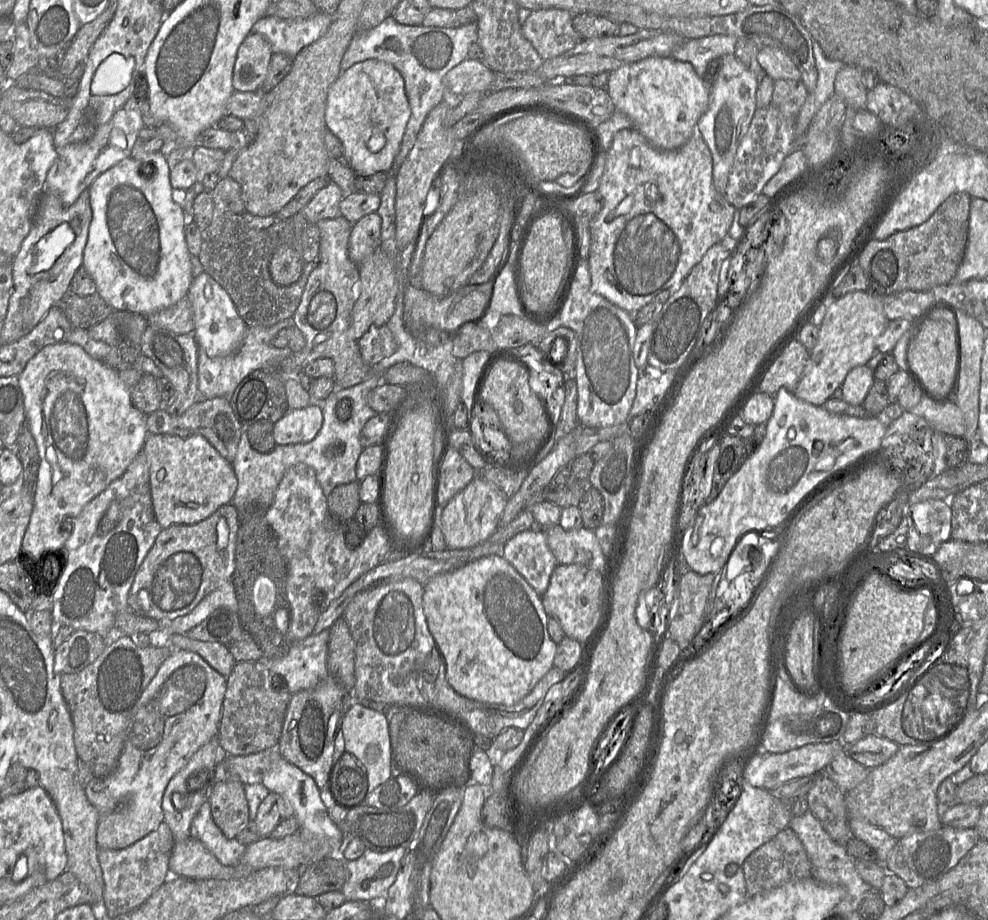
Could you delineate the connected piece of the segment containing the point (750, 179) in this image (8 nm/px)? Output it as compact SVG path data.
M773 105L757 108L748 131L741 140L729 173L724 198L739 210L752 203L768 180L780 169L784 159L794 150L802 149L803 137L795 137L794 119L787 119Z

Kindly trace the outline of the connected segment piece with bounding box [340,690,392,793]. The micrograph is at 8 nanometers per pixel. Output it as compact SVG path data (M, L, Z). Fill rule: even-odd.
M351 692L351 704L347 707L340 726L340 732L345 740L345 751L354 755L366 768L368 776L368 793L371 793L380 784L389 780L391 776L391 742L389 723L386 714L370 709L353 697Z

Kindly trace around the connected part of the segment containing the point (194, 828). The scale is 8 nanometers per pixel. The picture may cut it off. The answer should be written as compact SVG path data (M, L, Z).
M209 800L199 809L191 824L191 836L199 840L225 866L236 866L245 853L246 845L236 838L228 839L215 824Z

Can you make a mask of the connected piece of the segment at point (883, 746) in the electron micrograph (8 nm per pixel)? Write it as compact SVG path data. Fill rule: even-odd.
M876 734L867 735L846 745L848 754L867 768L874 768L887 762L899 748L897 743Z

